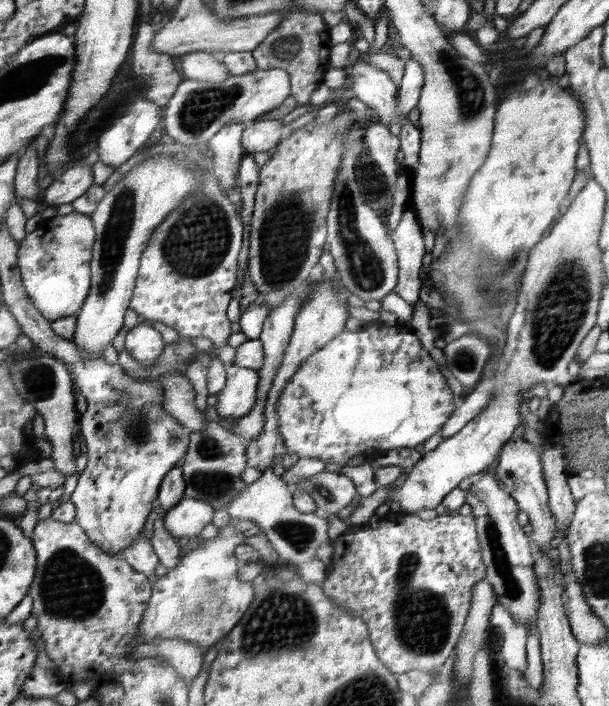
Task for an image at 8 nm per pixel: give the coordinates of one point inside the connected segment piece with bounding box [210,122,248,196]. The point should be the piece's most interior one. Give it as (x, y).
(227, 145)

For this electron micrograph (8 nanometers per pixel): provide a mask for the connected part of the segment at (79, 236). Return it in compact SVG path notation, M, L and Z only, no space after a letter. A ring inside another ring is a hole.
M74 210L67 215L43 220L38 230L27 235L21 243L19 267L22 269L27 291L38 310L52 323L62 317L80 315L82 307L90 296L93 285L93 258L97 243L97 226L94 223L92 215Z

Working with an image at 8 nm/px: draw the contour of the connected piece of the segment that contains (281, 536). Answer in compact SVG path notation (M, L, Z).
M283 456L275 458L257 481L246 485L244 492L234 497L228 512L233 518L257 524L279 554L280 561L296 567L304 582L317 582L322 586L329 568L318 559L316 550L322 543L334 541L328 537L328 519L320 512L303 513L293 506L293 489L283 476L273 472L274 466L283 461Z

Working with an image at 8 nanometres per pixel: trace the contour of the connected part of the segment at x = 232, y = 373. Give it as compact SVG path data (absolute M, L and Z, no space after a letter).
M233 363L228 367L229 379L225 390L219 394L217 412L221 418L245 417L256 405L260 372L254 368L244 368Z

